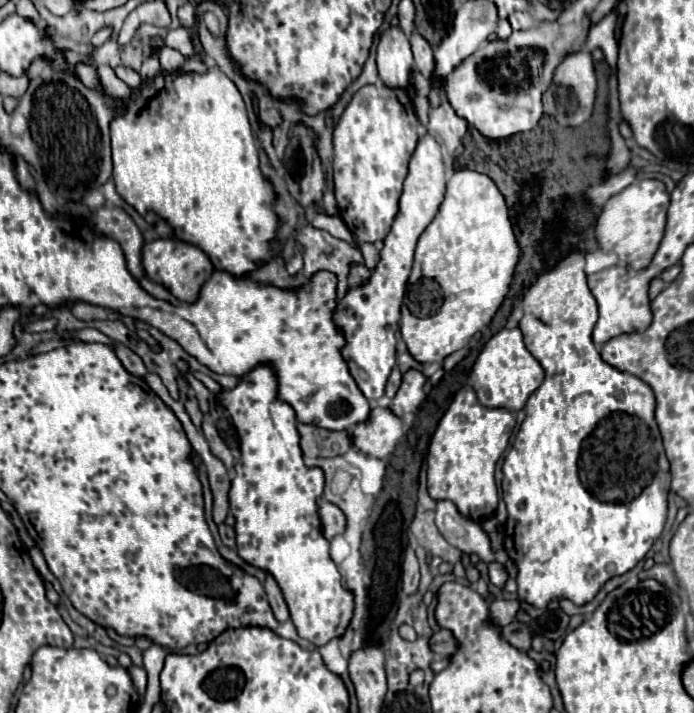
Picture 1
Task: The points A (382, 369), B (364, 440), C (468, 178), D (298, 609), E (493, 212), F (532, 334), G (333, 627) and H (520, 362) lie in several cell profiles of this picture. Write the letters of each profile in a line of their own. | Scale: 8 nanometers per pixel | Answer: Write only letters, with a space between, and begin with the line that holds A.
A
B
C E
D G
F
H

